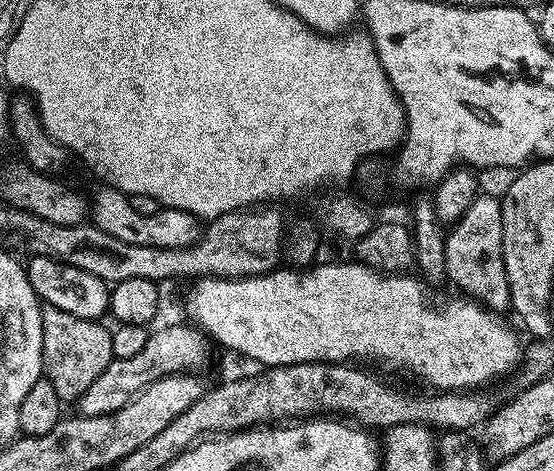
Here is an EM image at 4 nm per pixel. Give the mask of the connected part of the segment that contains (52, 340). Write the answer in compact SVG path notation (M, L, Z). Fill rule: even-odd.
M48 305L41 308L41 328L43 329L43 349L41 350L41 365L43 368L44 378L55 385L55 393L59 393L62 404L76 404L91 389L99 373L107 369L107 365L114 360L111 341L113 340L110 328L101 321L75 317L71 313L63 313L63 309L57 309Z

